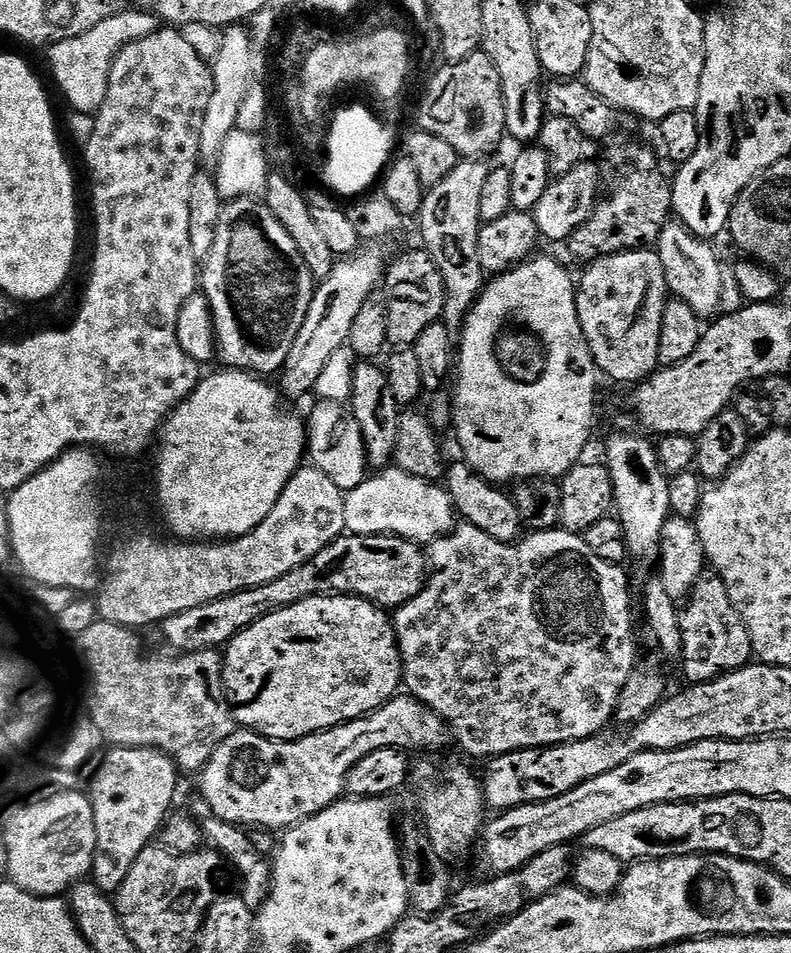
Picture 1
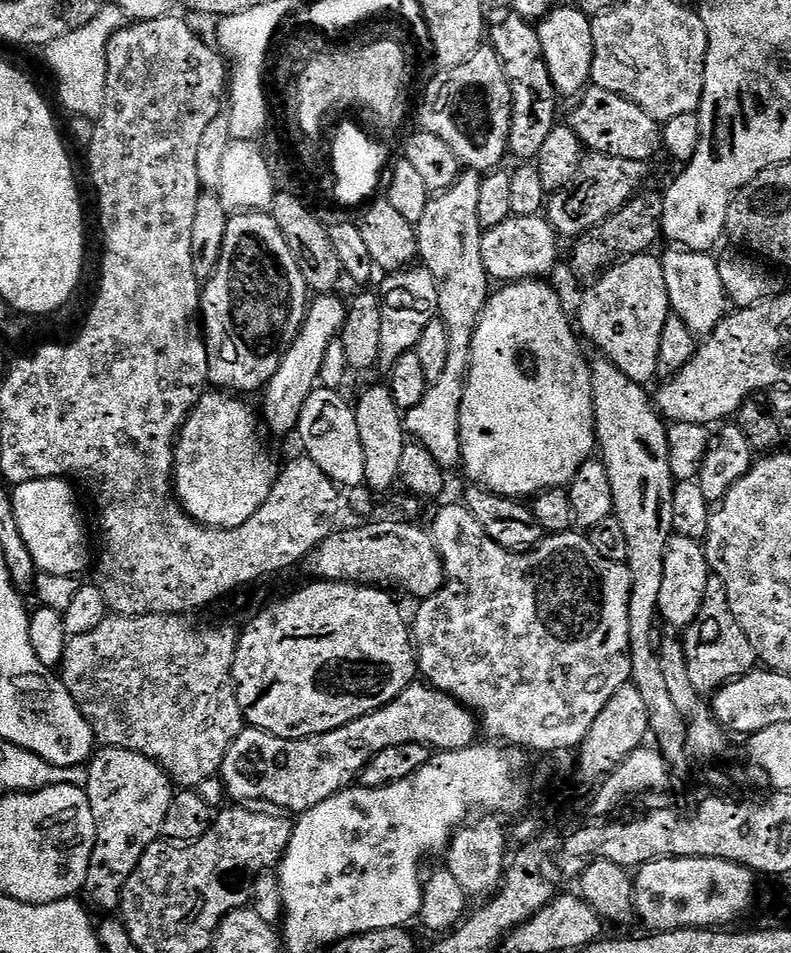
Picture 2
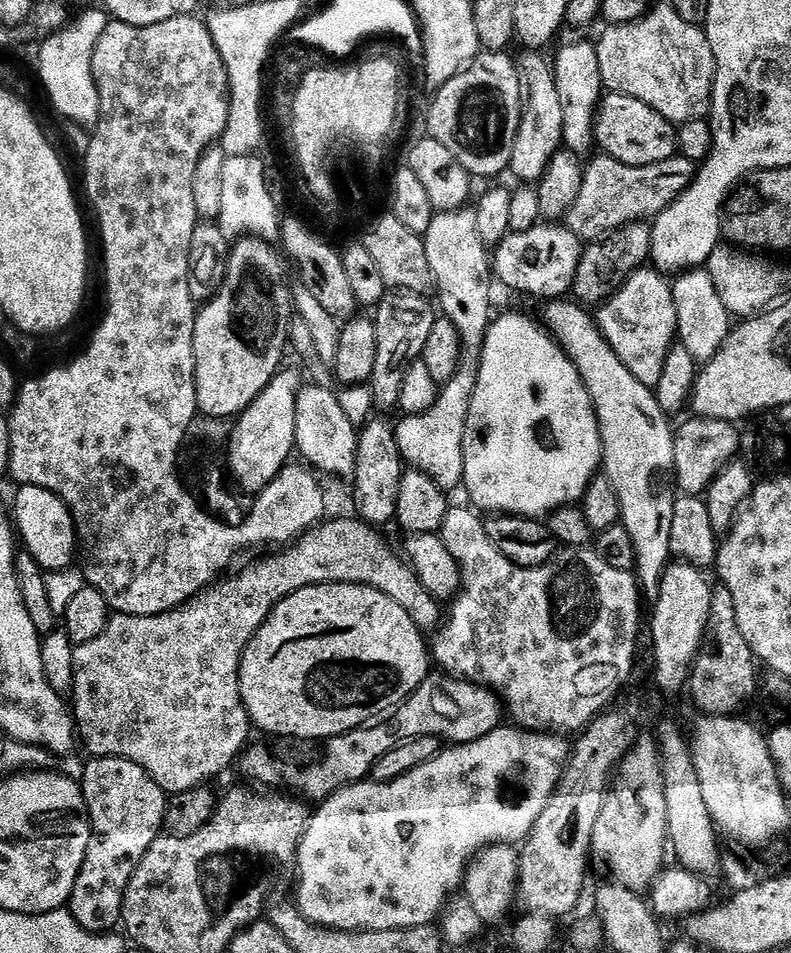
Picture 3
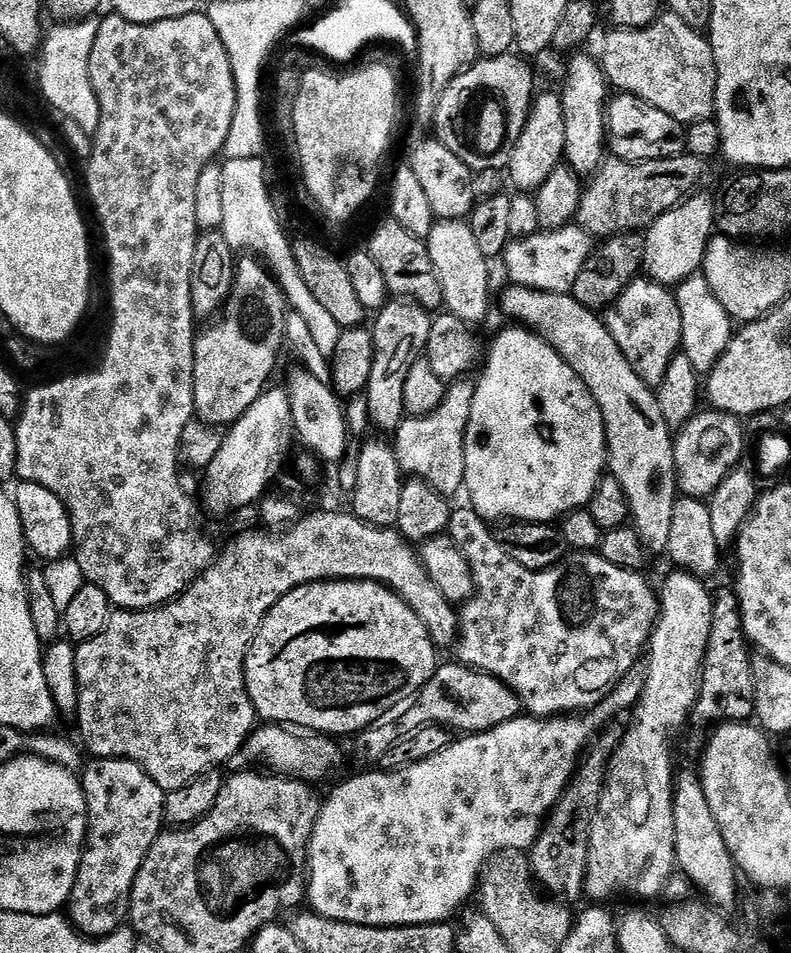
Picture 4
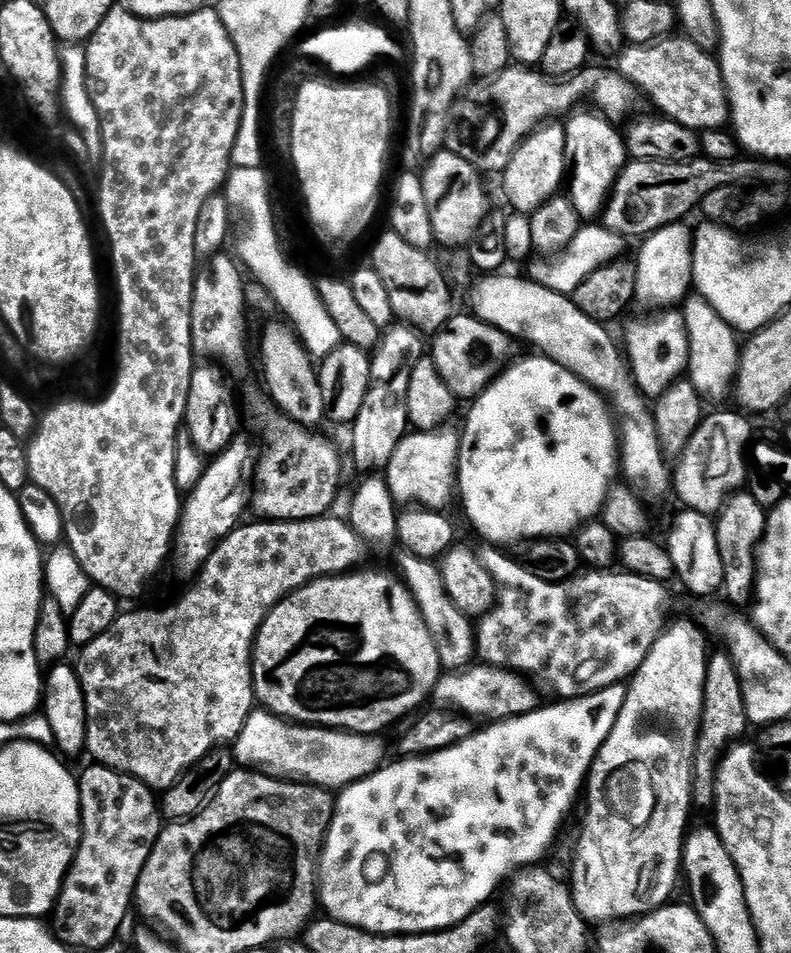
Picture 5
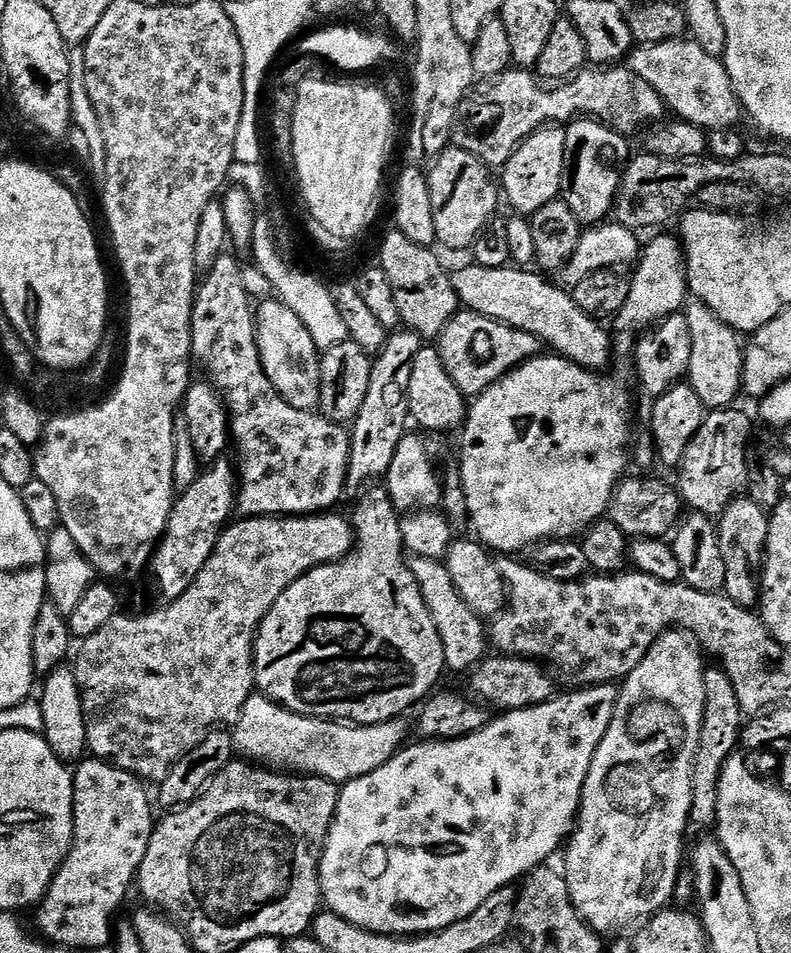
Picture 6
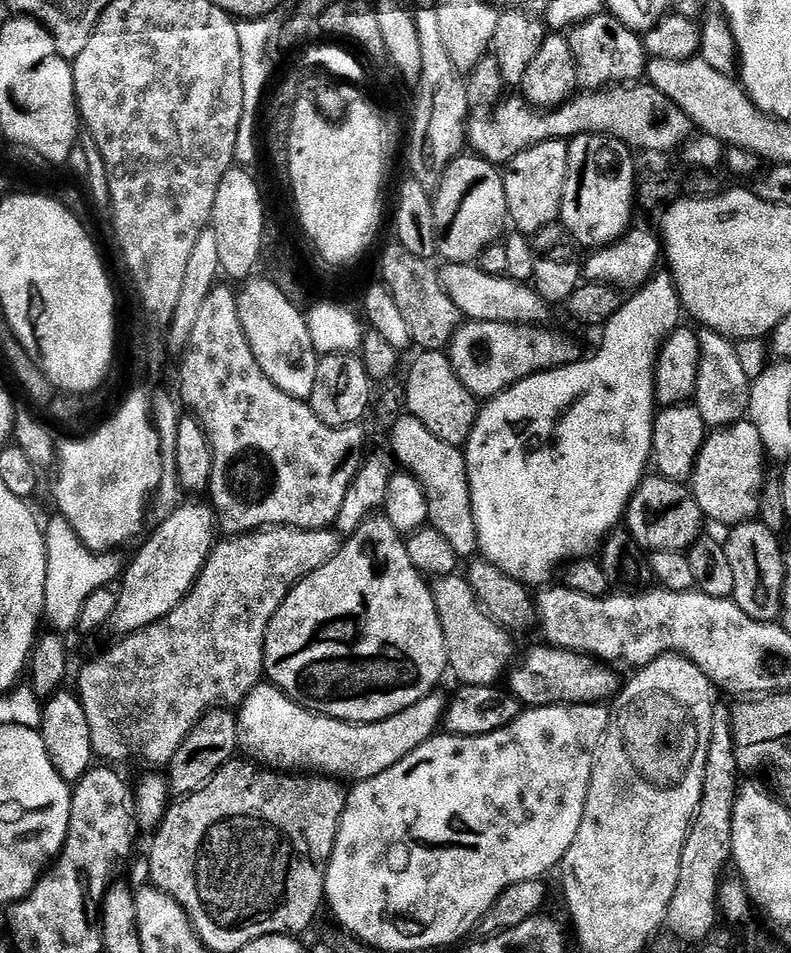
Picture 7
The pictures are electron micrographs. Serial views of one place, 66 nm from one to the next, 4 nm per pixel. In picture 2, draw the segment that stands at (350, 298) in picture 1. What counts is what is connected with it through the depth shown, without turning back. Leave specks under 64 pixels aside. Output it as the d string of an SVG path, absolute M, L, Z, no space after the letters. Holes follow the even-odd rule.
M336 294L316 296L309 303L304 325L300 327L296 341L286 350L278 370L263 389L262 420L272 427L272 432L276 436L284 436L287 432L295 433L299 429L302 406L306 406L306 398L310 398L310 394L316 391L320 384L322 358L326 358L326 350L330 348L330 342L337 340L344 326L344 320L348 316L346 304L343 304L338 297L339 295Z

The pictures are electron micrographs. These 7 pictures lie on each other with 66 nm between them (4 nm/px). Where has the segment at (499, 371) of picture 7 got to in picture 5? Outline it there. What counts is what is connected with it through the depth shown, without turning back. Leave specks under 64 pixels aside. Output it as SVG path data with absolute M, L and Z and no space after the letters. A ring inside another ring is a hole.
M453 314L430 336L430 358L438 374L442 374L442 382L450 386L453 396L468 402L479 396L490 383L490 376L482 369L472 368L472 360L478 359L479 356L500 356L507 350L508 343L510 337L506 333L480 316Z

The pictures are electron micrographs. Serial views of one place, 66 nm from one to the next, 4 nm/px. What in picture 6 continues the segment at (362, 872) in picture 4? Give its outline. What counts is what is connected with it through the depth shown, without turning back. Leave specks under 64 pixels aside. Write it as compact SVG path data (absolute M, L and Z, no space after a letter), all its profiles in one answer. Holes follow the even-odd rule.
M615 683L584 686L581 689L581 692L572 692L569 696L557 695L533 708L520 708L516 712L505 711L482 730L457 740L409 743L378 770L343 785L340 788L340 801L328 831L328 840L324 843L324 853L320 856L320 894L323 903L346 922L365 928L367 932L376 932L380 936L419 936L425 932L437 932L474 914L474 910L478 910L478 906L482 906L482 902L486 902L490 894L500 888L515 885L528 873L550 861L548 859L556 851L561 851L562 845L573 831L590 762L594 762L594 754L616 709L618 688Z

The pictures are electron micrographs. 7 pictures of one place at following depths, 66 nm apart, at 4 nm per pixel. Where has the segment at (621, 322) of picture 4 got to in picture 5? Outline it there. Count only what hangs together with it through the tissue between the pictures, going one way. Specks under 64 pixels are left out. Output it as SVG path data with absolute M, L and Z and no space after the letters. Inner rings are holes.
M658 310L645 320L632 320L624 328L622 344L636 385L645 398L659 398L688 366L688 331L680 310Z

